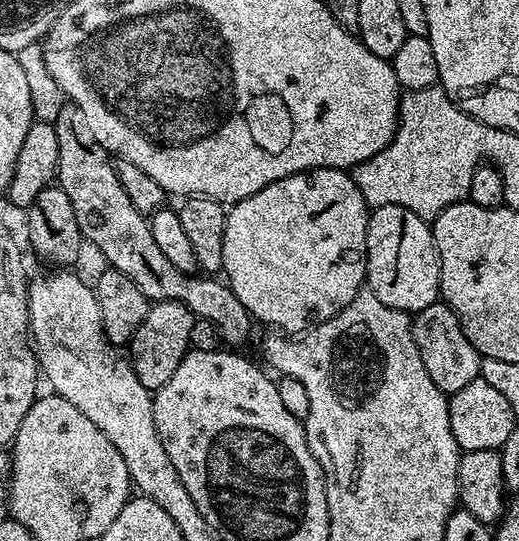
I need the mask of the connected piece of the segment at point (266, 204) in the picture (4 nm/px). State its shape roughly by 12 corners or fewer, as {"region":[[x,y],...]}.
{"region":[[310,168],[228,209],[223,276],[301,334],[366,283],[370,207]]}

